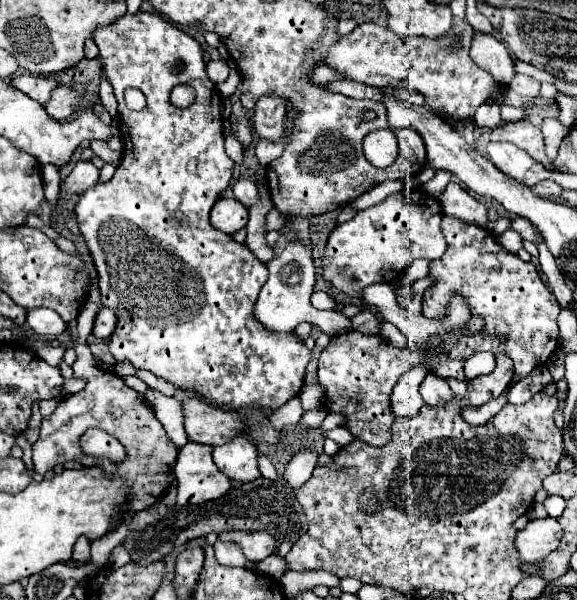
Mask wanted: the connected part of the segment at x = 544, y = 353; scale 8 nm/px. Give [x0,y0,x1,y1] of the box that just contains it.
[422,216,560,382]

